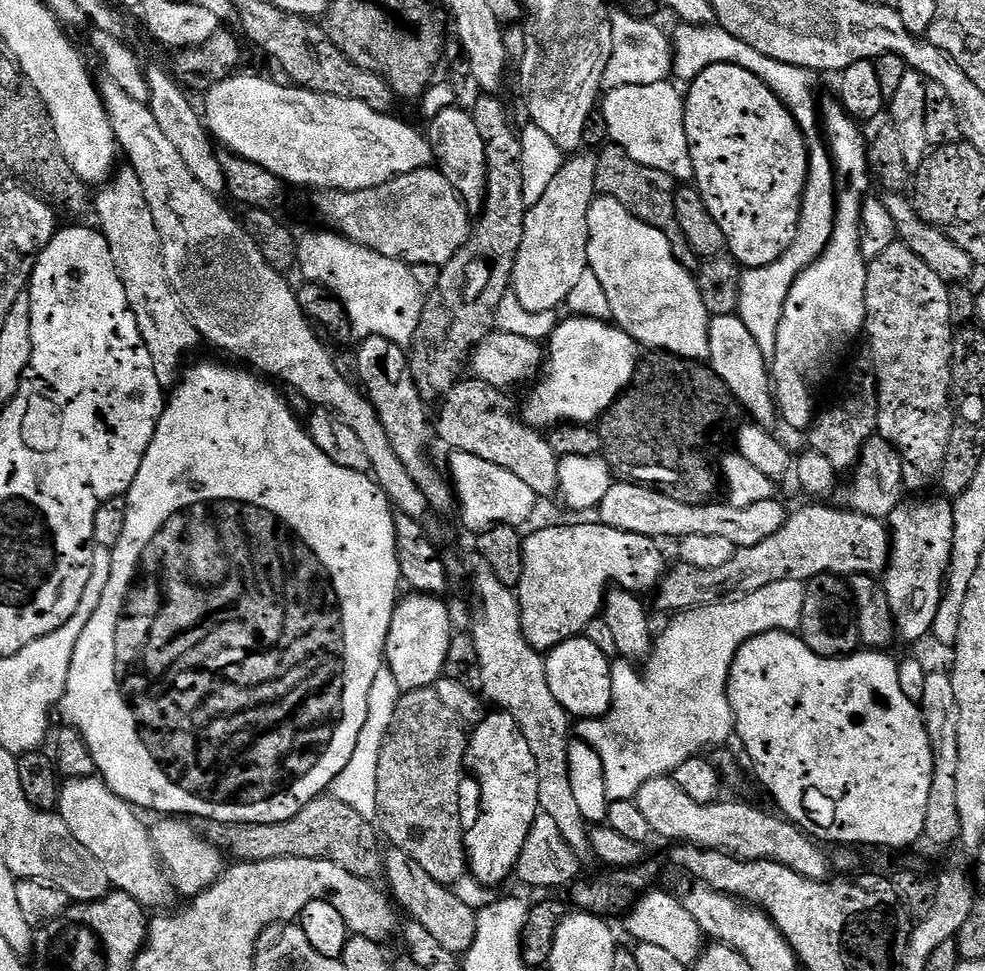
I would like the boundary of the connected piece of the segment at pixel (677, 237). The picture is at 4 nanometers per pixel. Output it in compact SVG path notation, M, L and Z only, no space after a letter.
M611 142L599 149L596 161L598 162L597 193L622 202L622 206L626 206L626 210L630 210L630 214L634 214L642 222L662 230L662 234L666 234L666 238L672 243L672 249L678 262L687 272L692 273L692 260L697 255L690 246L690 242L686 242L686 234L682 234L682 226L678 226L678 218L674 210L677 181L673 180L671 176L662 174L662 170L654 170L650 166L642 166L638 162L634 162L634 158L630 158L630 154L626 154L626 150L622 150L622 146Z

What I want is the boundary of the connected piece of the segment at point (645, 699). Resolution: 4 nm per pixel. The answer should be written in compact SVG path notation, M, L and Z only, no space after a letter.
M787 580L786 582L770 582L770 586L762 586L762 590L754 590L754 594L744 596L740 600L731 600L725 604L711 604L705 608L692 608L689 612L681 612L673 615L672 620L664 629L659 629L658 635L655 637L652 650L648 653L643 661L644 676L636 673L637 665L623 658L617 659L612 666L612 709L609 710L602 718L594 720L577 719L574 724L574 732L579 739L585 744L589 744L596 753L598 758L602 758L602 770L606 778L606 794L609 801L613 800L635 800L638 790L642 790L642 786L646 782L650 782L659 776L666 776L675 773L678 766L682 766L682 762L686 762L692 756L699 756L705 750L703 748L715 749L717 746L724 746L728 739L734 736L734 721L732 718L732 707L728 701L728 675L732 669L734 658L738 654L738 650L750 638L754 638L758 634L766 634L767 632L796 632L802 622L802 602L804 601L804 584L799 580Z

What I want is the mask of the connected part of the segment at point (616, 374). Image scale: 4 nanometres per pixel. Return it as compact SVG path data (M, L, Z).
M575 316L561 319L546 341L546 363L542 368L544 380L537 379L531 385L532 393L524 404L522 420L537 430L551 430L557 424L587 424L599 421L611 408L621 392L632 383L632 375L638 363L638 345L621 328L608 320L591 320L589 317Z

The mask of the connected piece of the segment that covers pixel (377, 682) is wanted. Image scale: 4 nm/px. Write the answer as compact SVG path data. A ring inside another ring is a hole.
M387 666L374 674L374 683L368 687L368 709L366 710L366 726L358 734L358 746L354 746L354 755L350 762L346 762L342 774L334 778L330 789L330 795L338 802L344 802L362 814L362 818L370 821L376 819L376 807L378 806L378 757L382 755L382 746L386 742L386 734L394 720L394 710L398 706L402 693L398 682L394 682L394 674L390 674Z

